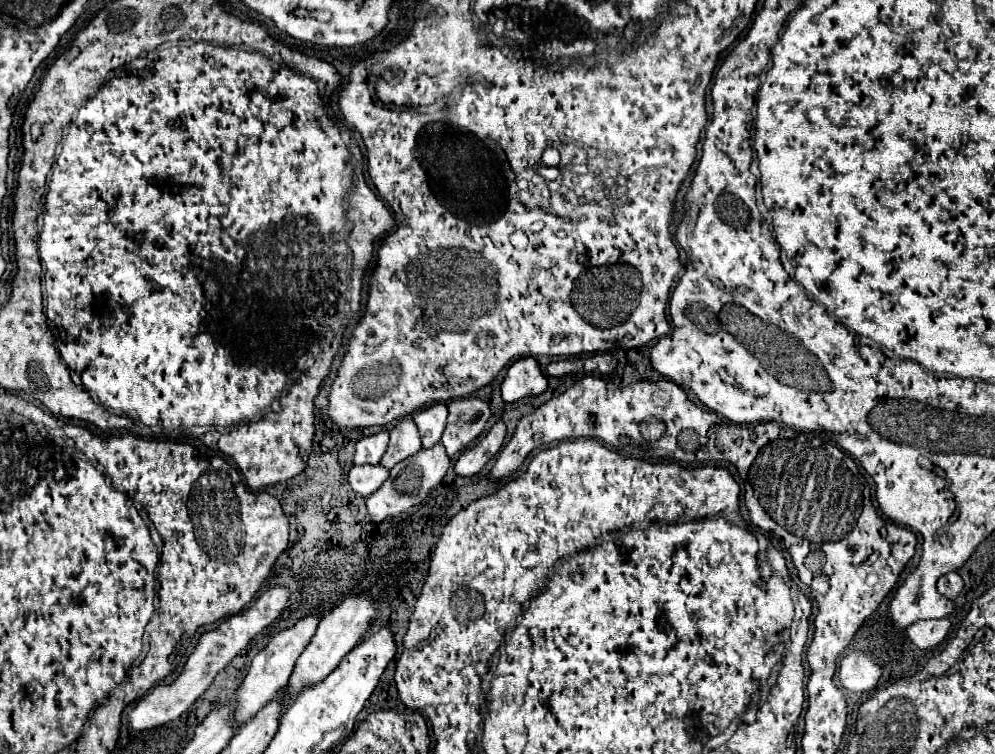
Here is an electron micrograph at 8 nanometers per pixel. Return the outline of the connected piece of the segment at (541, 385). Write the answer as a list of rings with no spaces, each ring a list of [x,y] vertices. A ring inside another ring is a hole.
[[[520,358],[508,368],[500,386],[500,394],[504,402],[516,402],[526,396],[542,394],[546,386],[548,382],[538,362],[534,358]]]

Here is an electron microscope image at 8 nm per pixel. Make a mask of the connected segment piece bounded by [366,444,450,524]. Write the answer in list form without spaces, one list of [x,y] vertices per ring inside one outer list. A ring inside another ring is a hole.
[[[436,444],[436,448],[424,448],[416,456],[410,456],[408,460],[402,460],[400,464],[396,464],[390,470],[388,480],[378,488],[378,492],[374,492],[366,498],[366,510],[368,510],[370,522],[380,524],[386,518],[404,514],[410,508],[418,506],[430,494],[430,490],[434,490],[440,484],[440,480],[444,478],[448,466],[450,466],[450,458],[444,452],[442,444]]]

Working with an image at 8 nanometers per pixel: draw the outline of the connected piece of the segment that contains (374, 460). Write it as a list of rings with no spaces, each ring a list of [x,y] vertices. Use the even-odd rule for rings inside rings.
[[[382,430],[378,434],[366,436],[358,440],[356,452],[354,452],[354,464],[378,464],[382,454],[388,448],[388,432]]]

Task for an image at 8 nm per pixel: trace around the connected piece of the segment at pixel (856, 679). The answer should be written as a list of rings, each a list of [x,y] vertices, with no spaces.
[[[852,652],[840,662],[838,678],[850,692],[868,692],[878,684],[882,666],[868,652]]]

